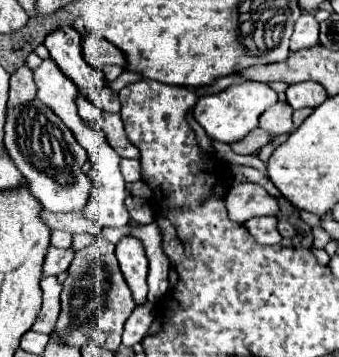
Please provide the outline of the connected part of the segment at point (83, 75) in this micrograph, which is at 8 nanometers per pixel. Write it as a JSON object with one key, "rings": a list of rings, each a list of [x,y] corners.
{"rings":[[[61,27],[53,31],[45,39],[45,47],[49,49],[49,57],[55,65],[75,83],[81,95],[93,101],[99,91],[107,85],[105,75],[99,69],[93,69],[81,55],[81,37],[73,27]]]}

